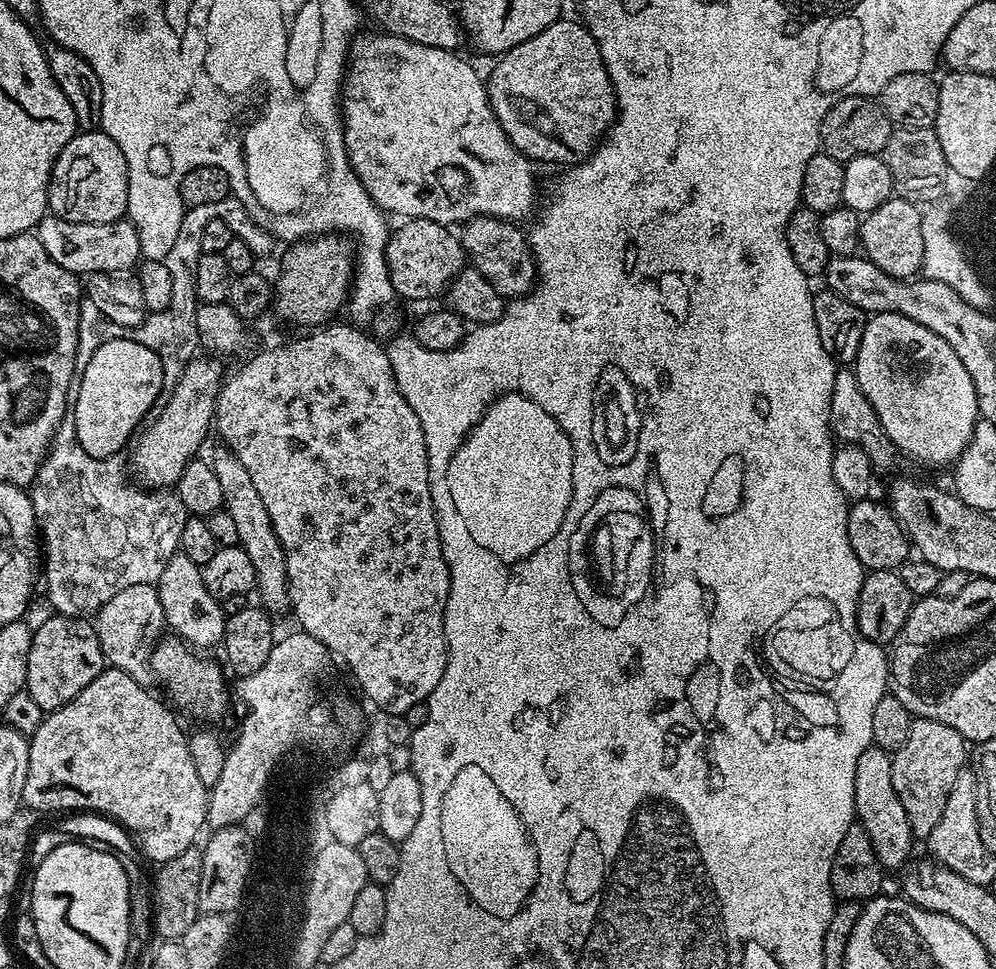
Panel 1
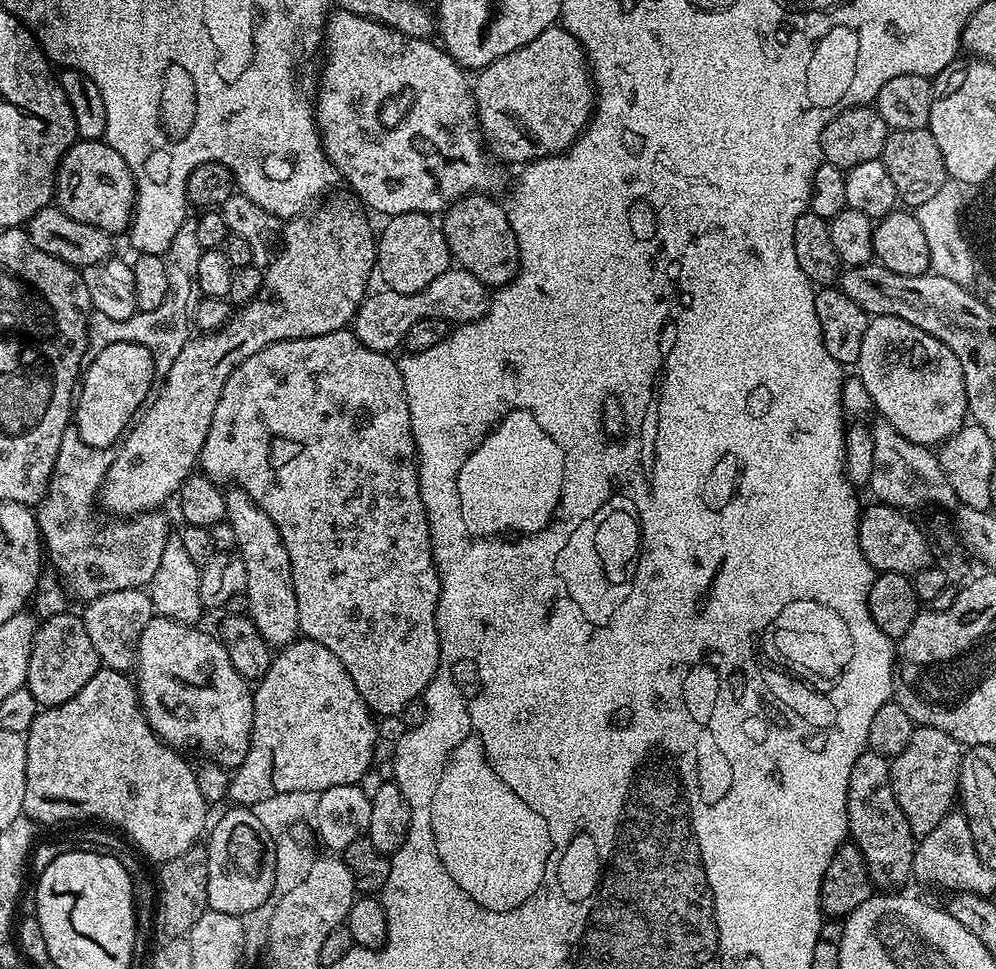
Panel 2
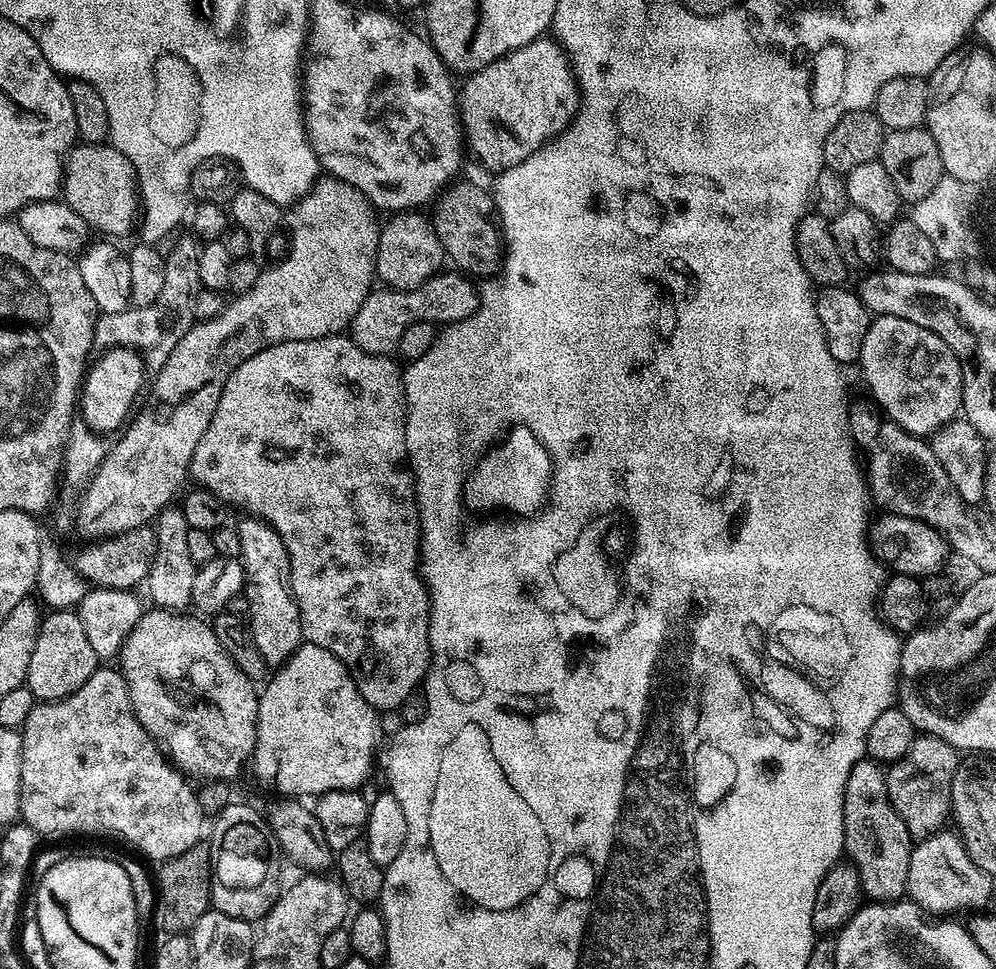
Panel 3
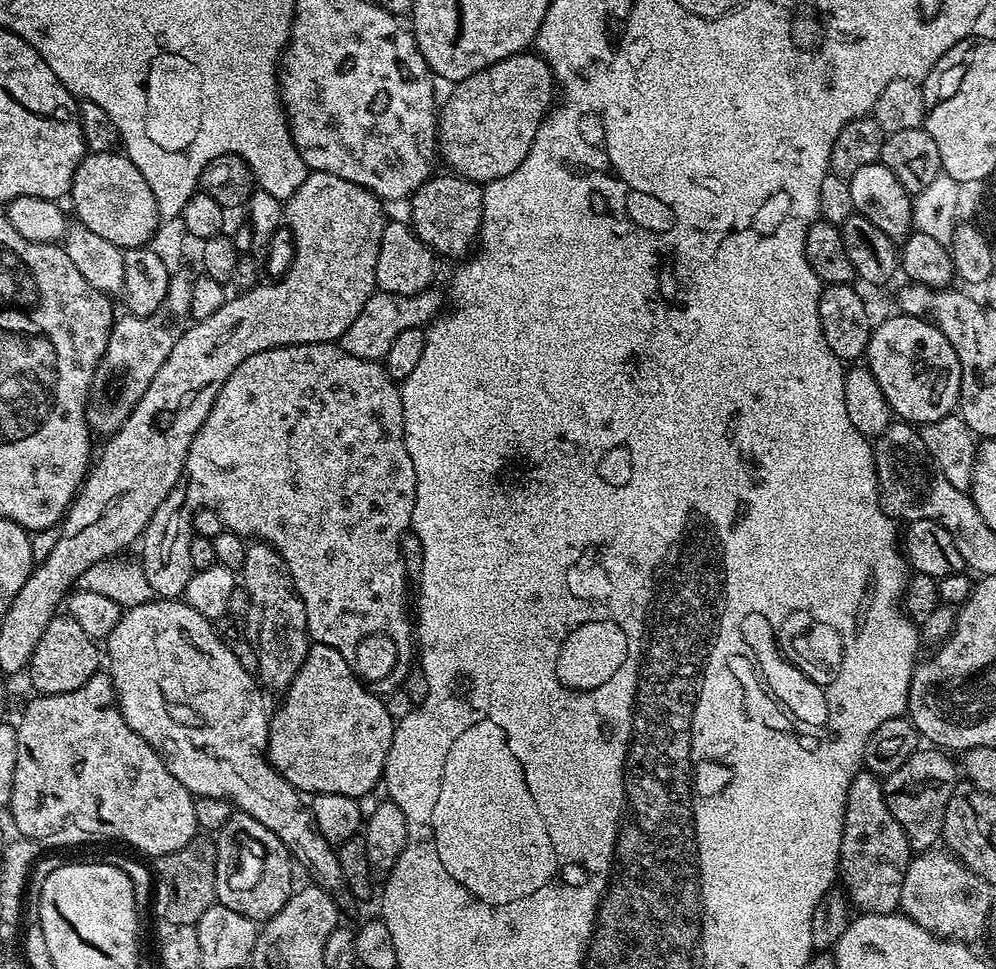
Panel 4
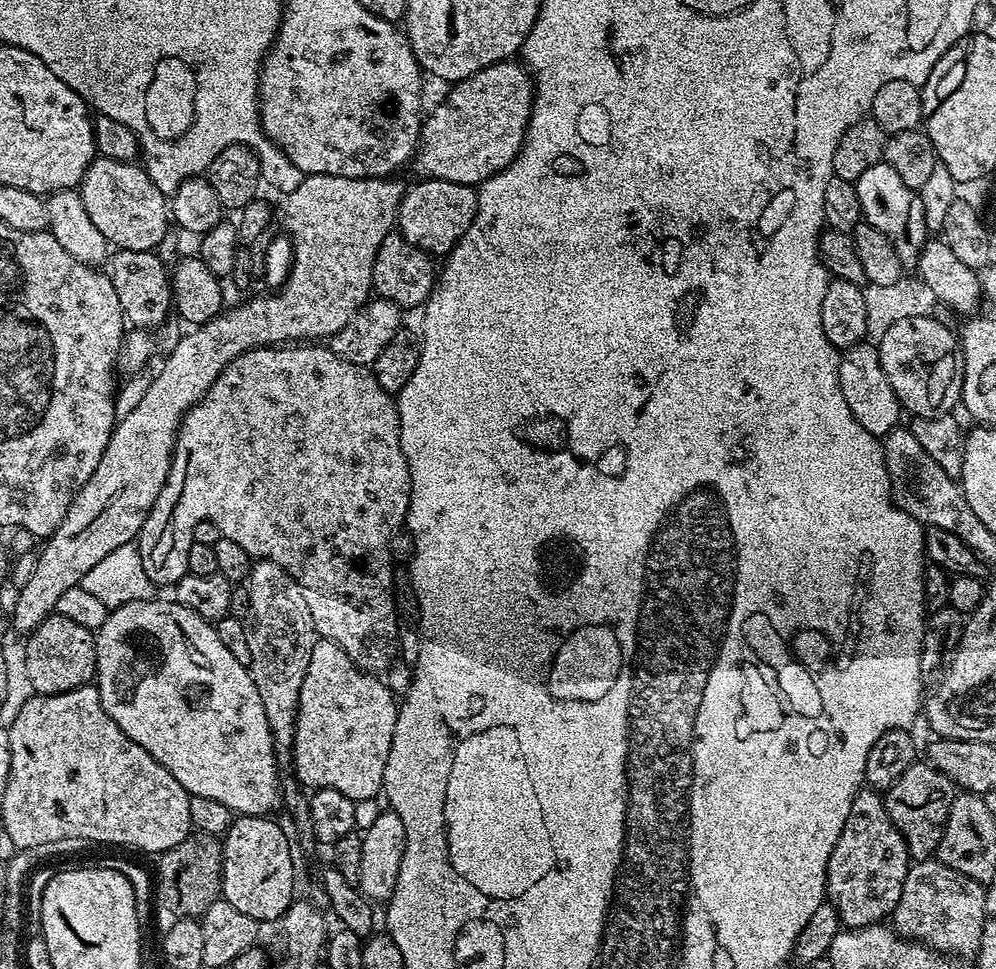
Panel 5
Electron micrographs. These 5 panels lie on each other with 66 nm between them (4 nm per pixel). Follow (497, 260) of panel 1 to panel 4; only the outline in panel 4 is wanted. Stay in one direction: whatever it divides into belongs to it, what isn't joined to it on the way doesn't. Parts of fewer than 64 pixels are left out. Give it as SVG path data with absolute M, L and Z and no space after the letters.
M455 174L448 176L433 175L424 185L412 193L412 220L410 227L427 248L432 249L437 257L469 255L472 240L477 239L482 218L482 198L484 197L481 185L472 180L464 180Z

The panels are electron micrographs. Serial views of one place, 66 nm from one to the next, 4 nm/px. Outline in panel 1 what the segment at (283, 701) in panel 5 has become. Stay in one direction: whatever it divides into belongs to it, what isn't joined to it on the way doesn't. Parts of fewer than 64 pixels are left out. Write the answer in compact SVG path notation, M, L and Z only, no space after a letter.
M219 446L210 455L210 463L214 474L218 474L218 482L222 486L224 499L223 511L234 518L238 529L240 544L250 557L256 575L255 591L260 592L259 603L269 613L277 614L289 607L288 575L286 574L286 554L282 550L282 542L278 534L274 534L274 526L270 522L270 514L266 514L266 506L262 503L262 494L258 494L258 486L254 486L254 478L250 478L250 470L238 462L238 458L227 446Z

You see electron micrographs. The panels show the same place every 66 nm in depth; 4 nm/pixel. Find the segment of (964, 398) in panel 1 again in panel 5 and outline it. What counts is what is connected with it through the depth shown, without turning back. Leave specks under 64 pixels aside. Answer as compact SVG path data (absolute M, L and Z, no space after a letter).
M935 315L902 318L878 337L882 370L901 409L905 413L912 412L913 417L943 416L951 413L955 404L957 407L961 403L962 357L958 336L938 319Z

